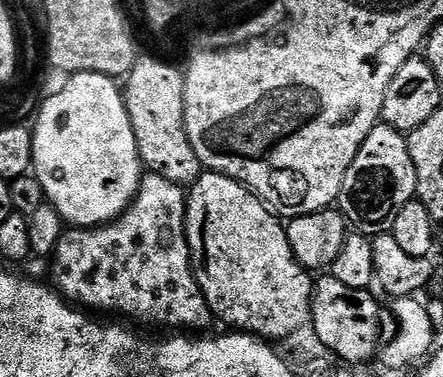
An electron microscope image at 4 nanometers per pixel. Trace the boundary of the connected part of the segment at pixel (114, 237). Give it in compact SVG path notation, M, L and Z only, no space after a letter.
M148 172L140 179L140 187L136 193L135 200L124 209L120 217L112 222L107 222L105 226L93 226L91 228L72 228L64 233L62 240L58 240L58 248L52 253L50 265L52 265L51 285L60 291L62 297L77 307L88 312L100 312L105 310L105 315L120 316L125 314L128 318L137 318L140 322L149 322L152 326L173 326L171 329L176 332L204 332L211 322L214 322L212 309L206 304L202 288L196 279L196 273L192 271L192 253L188 247L188 233L184 230L184 218L188 215L188 204L186 201L185 187L178 183L171 183L170 180L153 172Z

